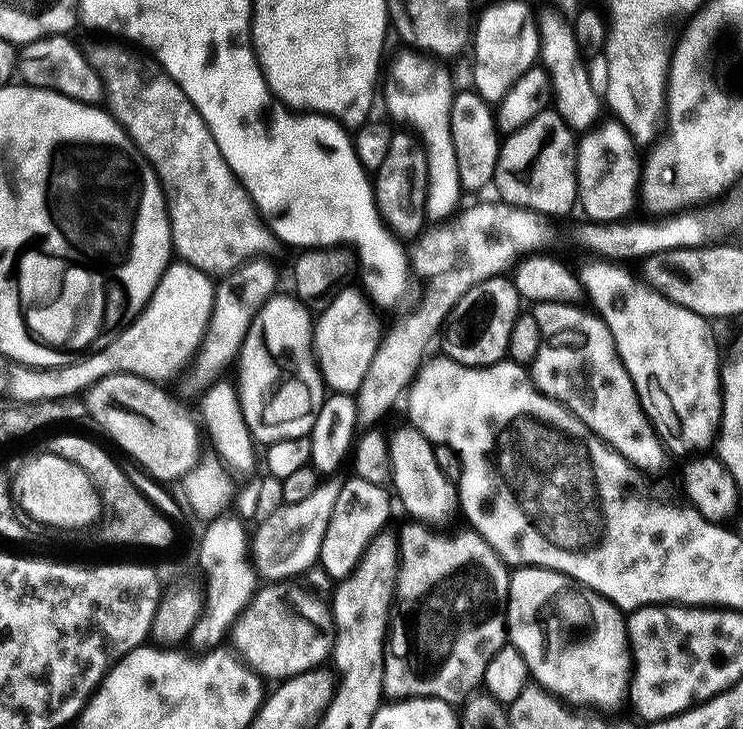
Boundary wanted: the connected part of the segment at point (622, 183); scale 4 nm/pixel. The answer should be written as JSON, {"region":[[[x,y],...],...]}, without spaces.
{"region":[[[597,123],[579,137],[576,149],[576,194],[579,207],[592,222],[620,222],[638,198],[642,160],[636,157],[637,141],[621,124]]]}

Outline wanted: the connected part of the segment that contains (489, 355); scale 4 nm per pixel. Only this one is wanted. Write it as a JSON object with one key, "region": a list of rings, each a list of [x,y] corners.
{"region":[[[495,276],[474,285],[452,307],[442,329],[443,355],[471,368],[498,364],[508,355],[510,330],[522,311],[522,301],[515,283],[504,276]]]}

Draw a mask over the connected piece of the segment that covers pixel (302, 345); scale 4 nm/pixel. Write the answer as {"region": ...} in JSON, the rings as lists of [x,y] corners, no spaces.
{"region":[[[274,294],[258,310],[234,364],[234,369],[236,368],[234,383],[242,406],[242,414],[246,418],[246,426],[253,440],[260,444],[262,442],[261,445],[264,446],[282,442],[286,438],[308,436],[326,395],[324,377],[320,375],[320,365],[316,361],[314,316],[304,309],[307,307],[295,295],[280,295]]]}

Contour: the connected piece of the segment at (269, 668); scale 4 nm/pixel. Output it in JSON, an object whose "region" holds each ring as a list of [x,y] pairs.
{"region":[[[268,582],[257,591],[251,602],[237,617],[230,628],[230,640],[236,643],[235,651],[253,672],[261,677],[269,676],[272,682],[288,679],[303,672],[310,672],[321,667],[324,659],[331,657],[336,642],[336,626],[332,619],[332,610],[327,599],[315,596],[304,588],[299,588],[296,582]]]}

